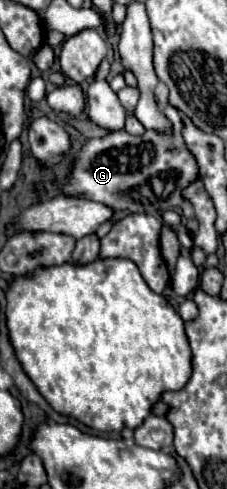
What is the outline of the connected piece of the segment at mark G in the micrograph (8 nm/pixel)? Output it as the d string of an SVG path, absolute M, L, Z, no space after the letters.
M167 106L165 116L173 122L173 134L157 134L147 130L143 136L131 136L125 130L109 132L103 138L91 138L83 144L73 162L69 176L59 180L65 196L101 202L115 212L145 212L159 214L171 208L181 210L187 220L195 218L193 206L183 200L181 190L199 176L197 162L185 148L181 138L181 114L177 108Z

